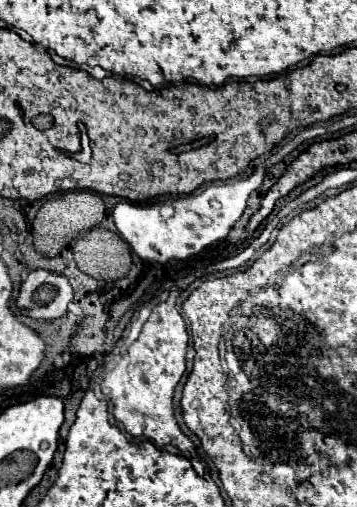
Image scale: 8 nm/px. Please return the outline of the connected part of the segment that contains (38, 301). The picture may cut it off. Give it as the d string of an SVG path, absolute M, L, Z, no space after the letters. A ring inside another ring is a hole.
M34 270L20 286L16 306L34 320L56 320L66 314L72 302L72 286L60 274Z

